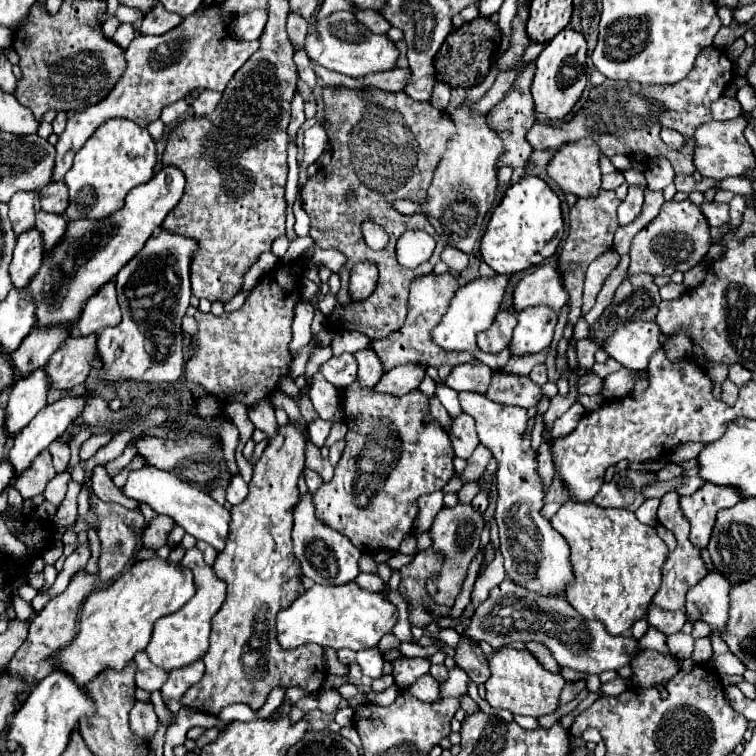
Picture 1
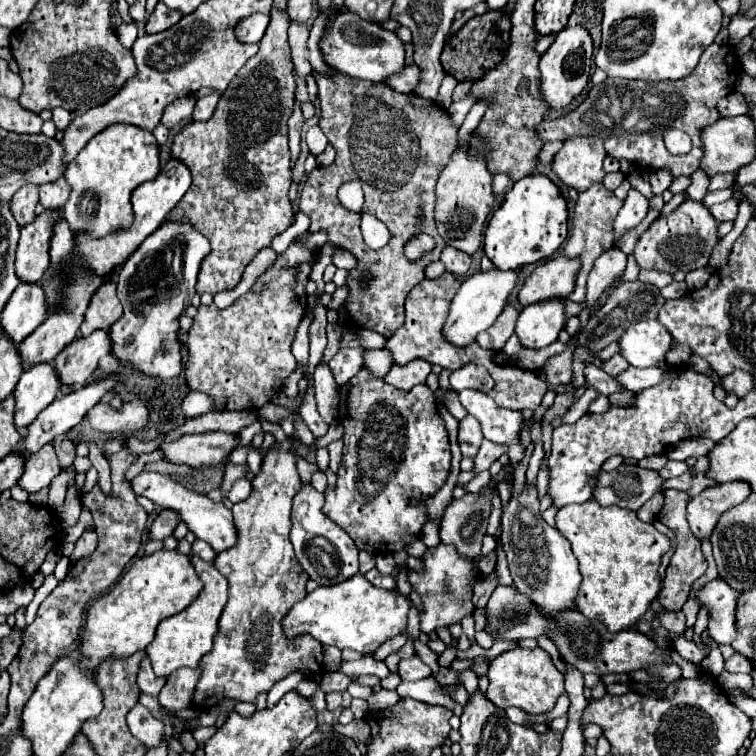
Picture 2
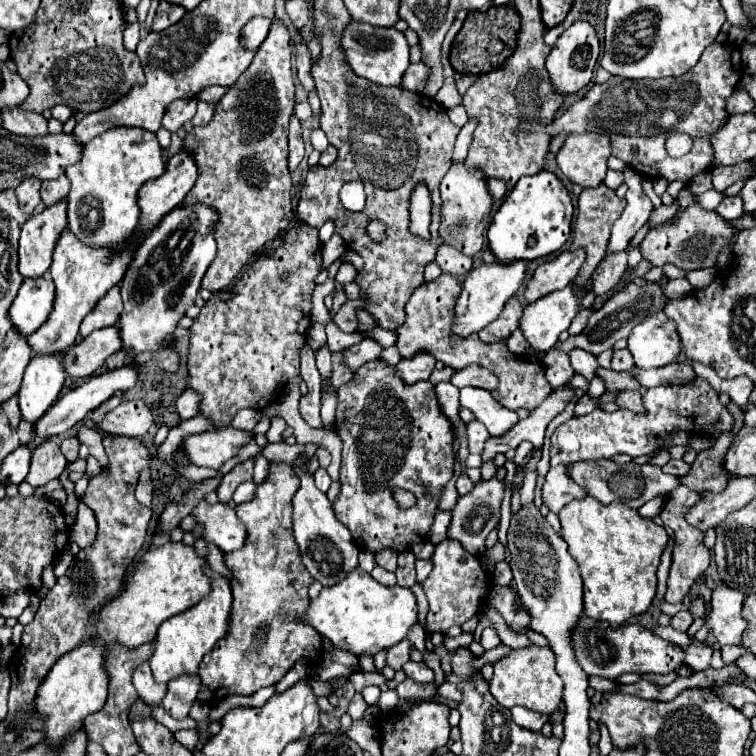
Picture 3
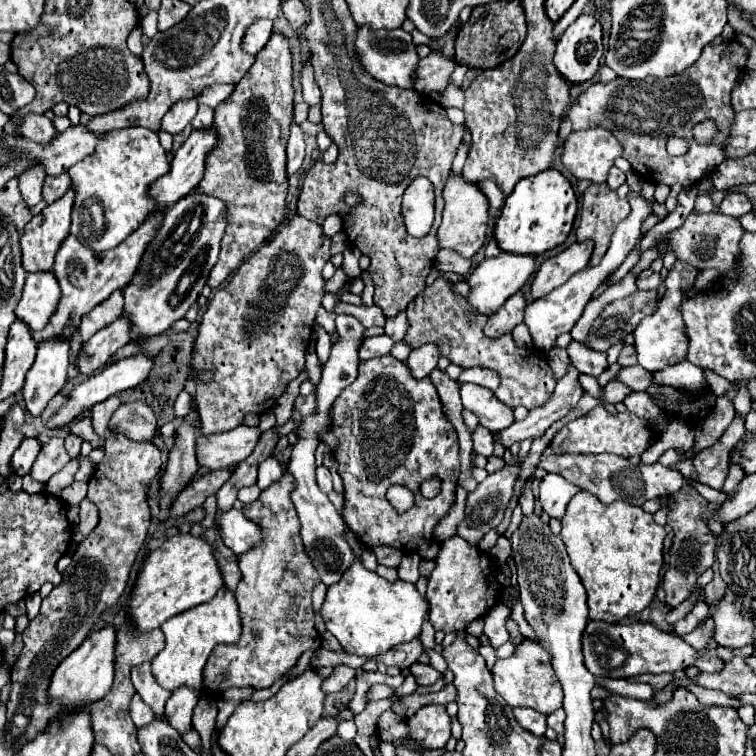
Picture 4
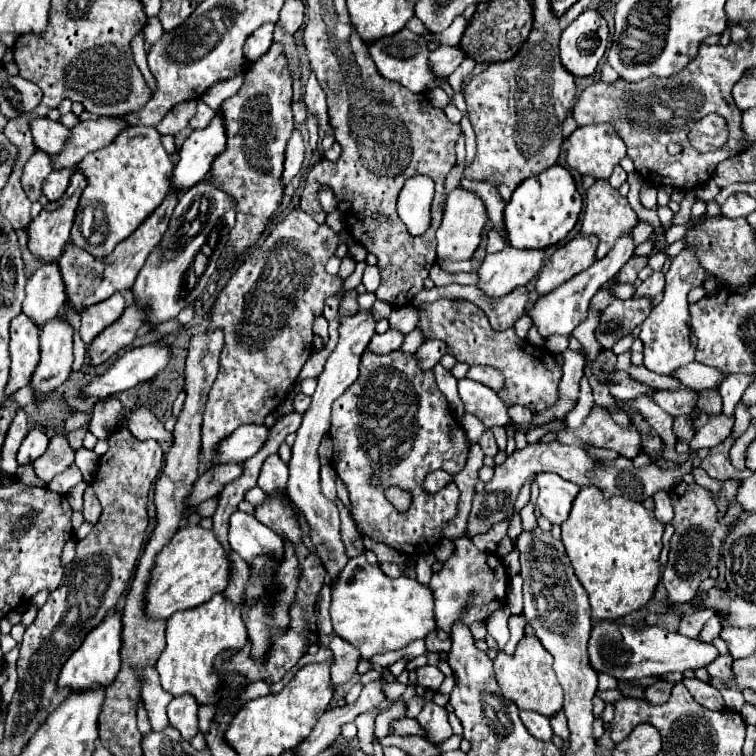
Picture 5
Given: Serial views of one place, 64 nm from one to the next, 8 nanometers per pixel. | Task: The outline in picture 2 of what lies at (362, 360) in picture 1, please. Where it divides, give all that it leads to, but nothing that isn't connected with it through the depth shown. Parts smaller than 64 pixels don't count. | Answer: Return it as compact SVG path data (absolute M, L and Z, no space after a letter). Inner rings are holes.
M368 350L368 356L364 356L364 368L376 376L384 376L392 368L392 354L388 350Z

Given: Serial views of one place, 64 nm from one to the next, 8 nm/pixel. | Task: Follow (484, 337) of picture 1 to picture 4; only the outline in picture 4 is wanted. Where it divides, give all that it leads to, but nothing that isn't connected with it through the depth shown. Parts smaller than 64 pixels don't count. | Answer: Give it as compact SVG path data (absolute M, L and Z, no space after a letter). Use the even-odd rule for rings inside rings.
M516 292L514 296L510 296L506 300L506 304L502 304L502 308L496 314L492 314L492 318L484 326L484 334L496 338L496 336L512 332L514 326L518 326L522 322L524 308L526 308L526 300L524 300L522 292Z

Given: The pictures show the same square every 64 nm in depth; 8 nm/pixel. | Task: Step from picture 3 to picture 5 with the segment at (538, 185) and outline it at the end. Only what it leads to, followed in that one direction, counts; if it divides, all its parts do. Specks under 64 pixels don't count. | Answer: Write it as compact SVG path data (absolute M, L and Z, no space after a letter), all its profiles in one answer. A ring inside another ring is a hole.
M558 164L544 170L534 178L536 182L524 180L520 188L512 194L504 208L504 230L506 242L518 250L538 250L558 244L574 228L578 214L582 210L582 196L576 190L574 178L570 172Z

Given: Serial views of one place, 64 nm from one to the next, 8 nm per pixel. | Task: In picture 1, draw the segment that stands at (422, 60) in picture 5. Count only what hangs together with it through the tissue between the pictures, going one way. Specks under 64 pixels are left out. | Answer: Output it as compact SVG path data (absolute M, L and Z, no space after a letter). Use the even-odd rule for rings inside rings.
M332 12L322 20L314 20L306 32L304 50L310 60L318 62L320 66L346 74L346 76L366 76L370 72L384 72L392 70L398 58L398 50L394 42L386 34L374 34L364 24L356 20L350 12Z

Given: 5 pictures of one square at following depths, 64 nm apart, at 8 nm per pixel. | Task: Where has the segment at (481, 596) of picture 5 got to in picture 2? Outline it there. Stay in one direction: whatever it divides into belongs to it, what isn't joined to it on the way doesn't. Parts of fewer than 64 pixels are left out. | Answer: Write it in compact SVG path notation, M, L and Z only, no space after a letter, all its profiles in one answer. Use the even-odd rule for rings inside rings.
M438 544L434 548L428 548L424 556L420 558L424 562L424 570L410 570L408 582L410 586L420 594L422 600L422 612L420 612L420 630L424 634L434 632L438 626L452 626L460 622L464 616L472 614L472 560L462 558L456 554L454 548Z

